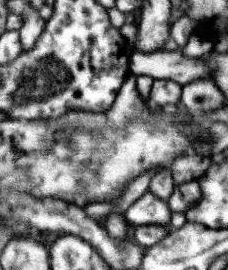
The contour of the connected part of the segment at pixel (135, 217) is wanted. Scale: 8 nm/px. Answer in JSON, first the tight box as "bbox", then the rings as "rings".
{"bbox":[124,190,169,225],"rings":[[[149,190],[134,200],[125,210],[124,218],[131,225],[169,225],[169,210],[166,201],[158,199]]]}

